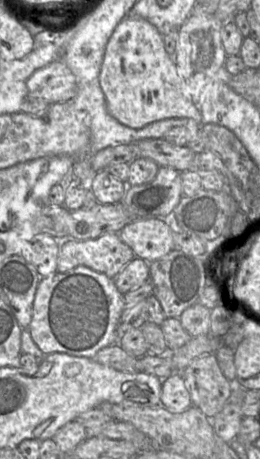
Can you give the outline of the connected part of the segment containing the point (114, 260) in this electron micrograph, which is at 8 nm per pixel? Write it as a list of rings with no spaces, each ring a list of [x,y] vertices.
[[[117,234],[83,241],[65,239],[60,241],[57,271],[84,266],[113,279],[134,258],[132,249]]]

